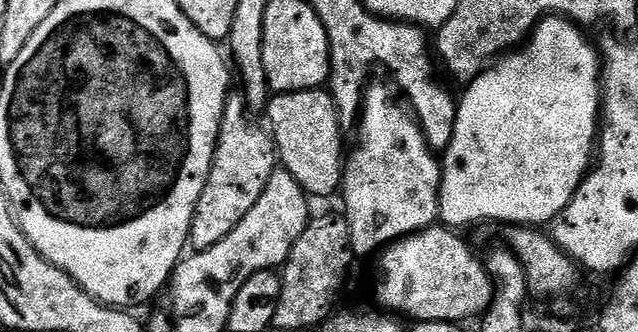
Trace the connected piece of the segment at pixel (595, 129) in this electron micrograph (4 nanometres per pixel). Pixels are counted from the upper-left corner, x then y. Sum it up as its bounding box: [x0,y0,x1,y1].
[440,16,600,227]

